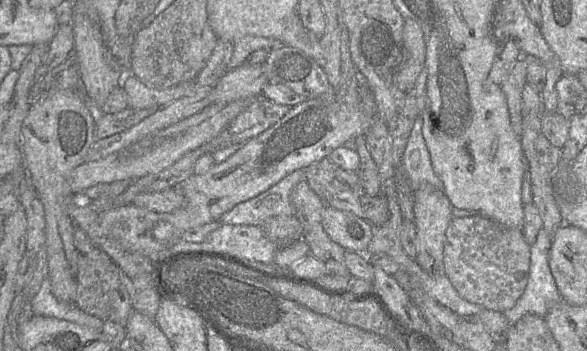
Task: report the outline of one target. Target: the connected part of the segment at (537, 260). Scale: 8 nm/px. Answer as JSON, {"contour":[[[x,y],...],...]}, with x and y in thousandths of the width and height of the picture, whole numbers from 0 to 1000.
{"contour":[[[923,647],[903,704],[894,826],[877,869],[857,889],[871,923],[899,892],[927,903],[944,866],[959,852],[935,761],[937,701],[939,672]]]}

